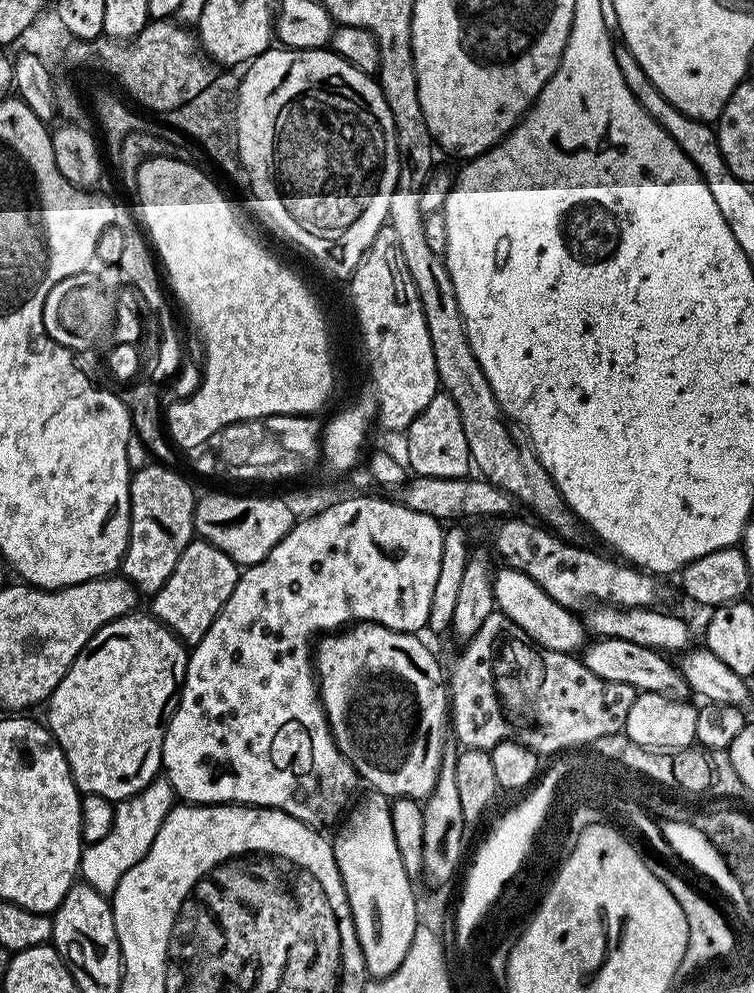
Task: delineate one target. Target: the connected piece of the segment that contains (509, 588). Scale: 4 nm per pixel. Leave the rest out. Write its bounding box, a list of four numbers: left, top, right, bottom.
[494,566,586,653]

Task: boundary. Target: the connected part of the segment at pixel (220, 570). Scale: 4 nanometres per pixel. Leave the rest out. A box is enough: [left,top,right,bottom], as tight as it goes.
[151,539,241,646]

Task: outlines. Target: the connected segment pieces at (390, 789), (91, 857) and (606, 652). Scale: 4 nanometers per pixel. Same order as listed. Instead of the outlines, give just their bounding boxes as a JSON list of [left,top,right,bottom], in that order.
[[314,621,450,801],[79,778,174,897],[582,638,690,700]]

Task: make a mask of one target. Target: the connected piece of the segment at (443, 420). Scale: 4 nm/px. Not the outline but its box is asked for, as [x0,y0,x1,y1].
[406,390,473,480]

